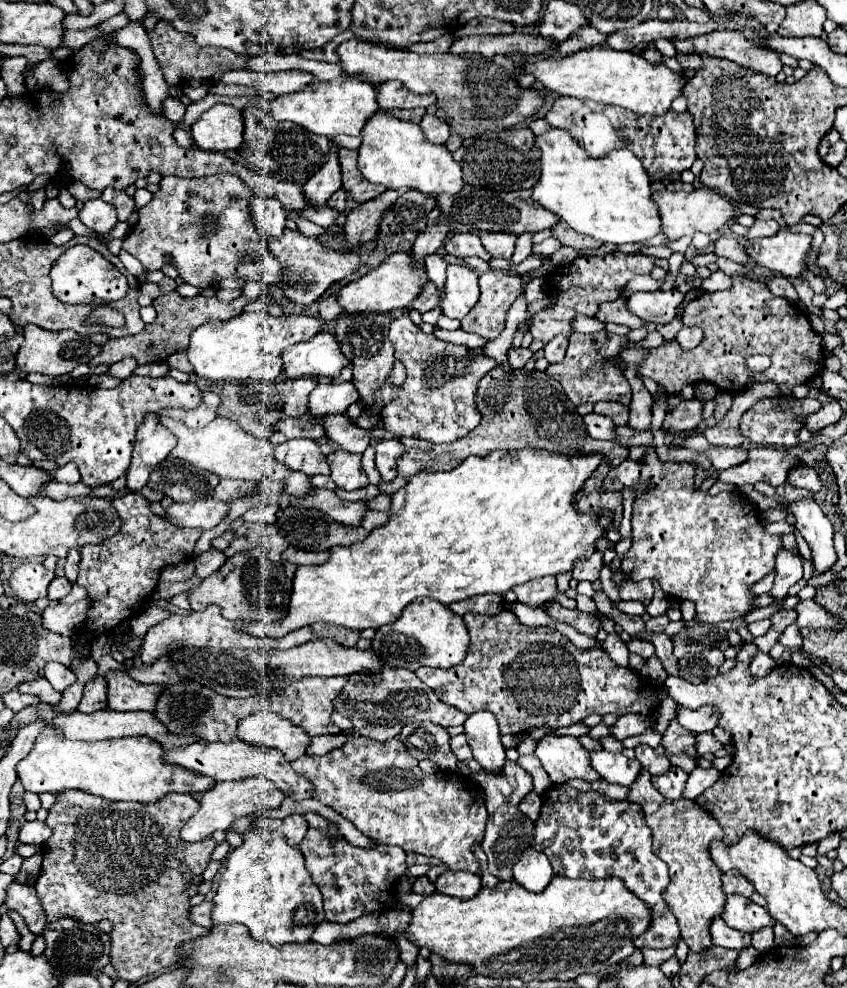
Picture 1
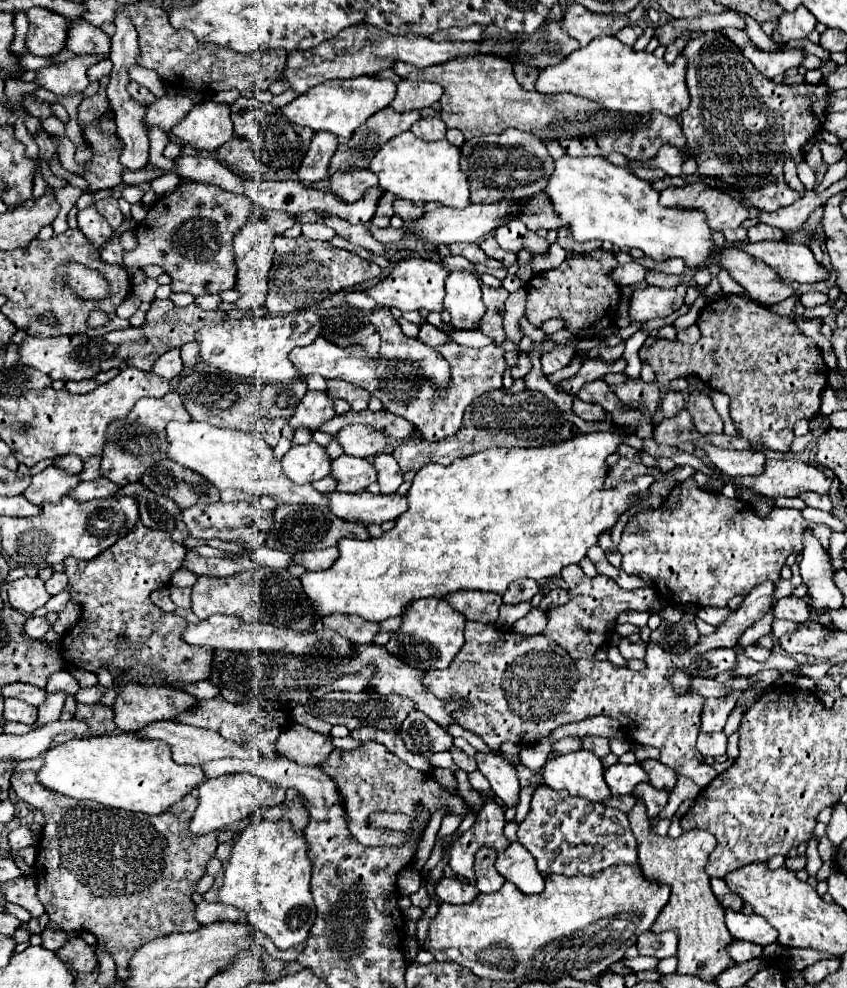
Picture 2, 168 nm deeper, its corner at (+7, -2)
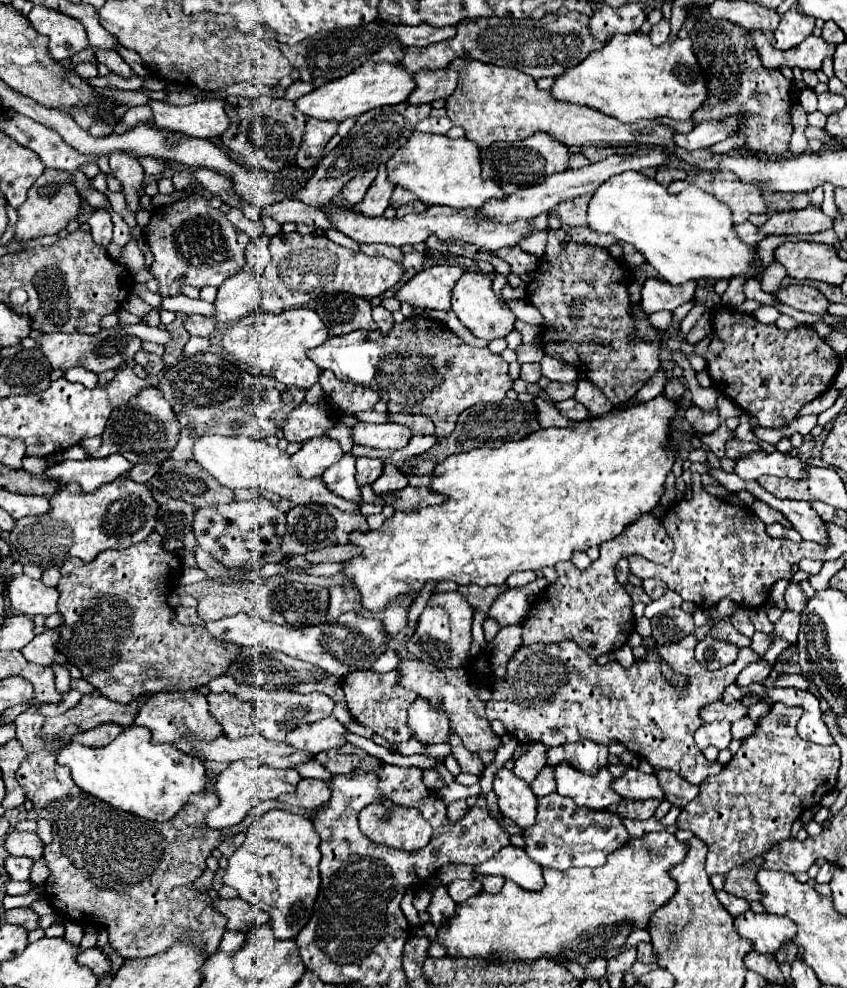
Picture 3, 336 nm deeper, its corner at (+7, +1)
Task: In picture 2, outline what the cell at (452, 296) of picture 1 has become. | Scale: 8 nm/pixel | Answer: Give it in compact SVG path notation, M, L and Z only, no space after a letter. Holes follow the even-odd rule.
M450 272L446 280L444 308L452 316L452 326L458 330L476 330L484 314L480 278L472 272Z

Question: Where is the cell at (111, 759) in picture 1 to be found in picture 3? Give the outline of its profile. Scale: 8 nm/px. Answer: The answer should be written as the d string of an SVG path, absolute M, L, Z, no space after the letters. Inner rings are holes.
M128 727L104 747L70 743L58 751L56 761L70 769L74 783L82 791L110 803L116 809L154 821L172 819L186 803L186 797L200 793L206 787L204 763L198 757L190 757L180 751L172 743L154 743L146 727Z

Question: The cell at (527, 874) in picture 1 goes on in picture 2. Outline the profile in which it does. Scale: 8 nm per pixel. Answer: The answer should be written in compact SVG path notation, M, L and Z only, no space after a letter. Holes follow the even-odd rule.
M518 842L498 854L496 870L524 894L540 894L544 890L544 878L536 868L534 856Z

